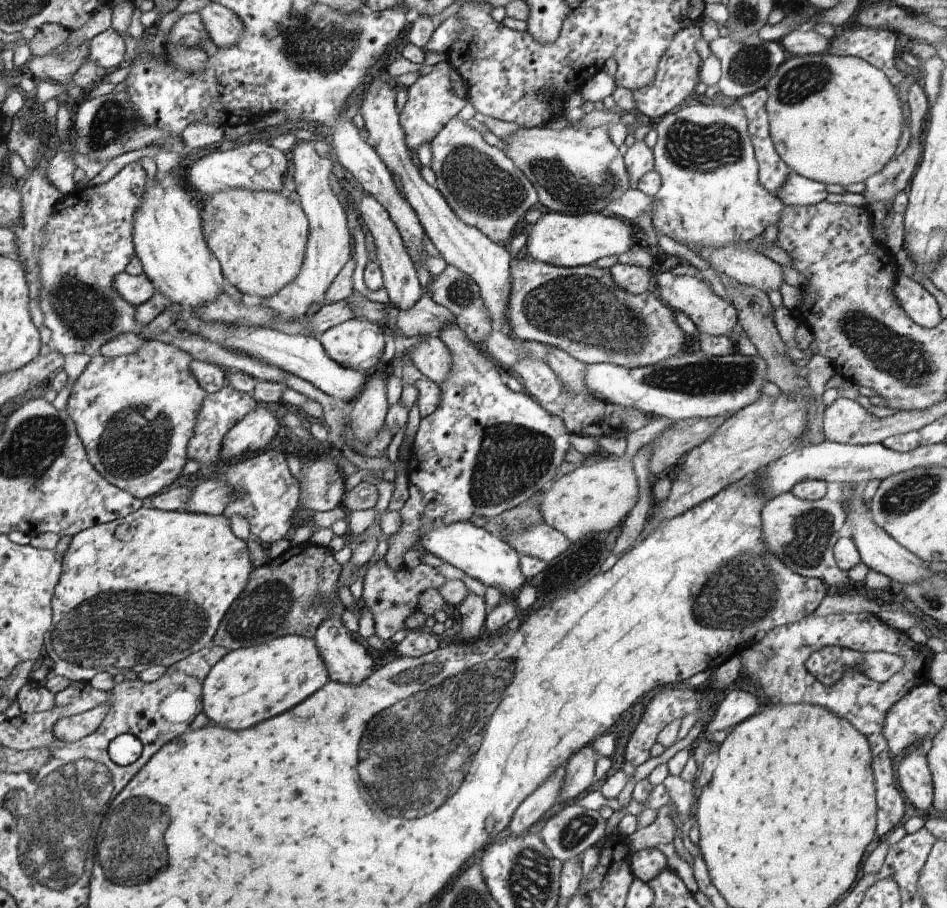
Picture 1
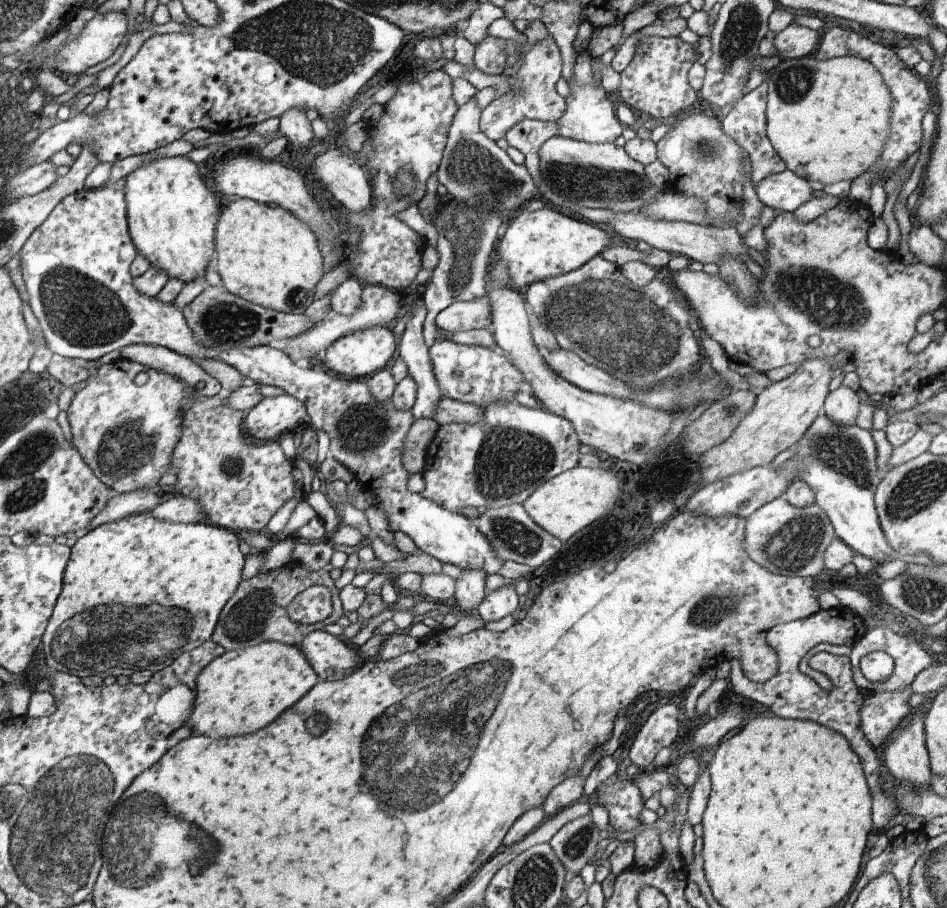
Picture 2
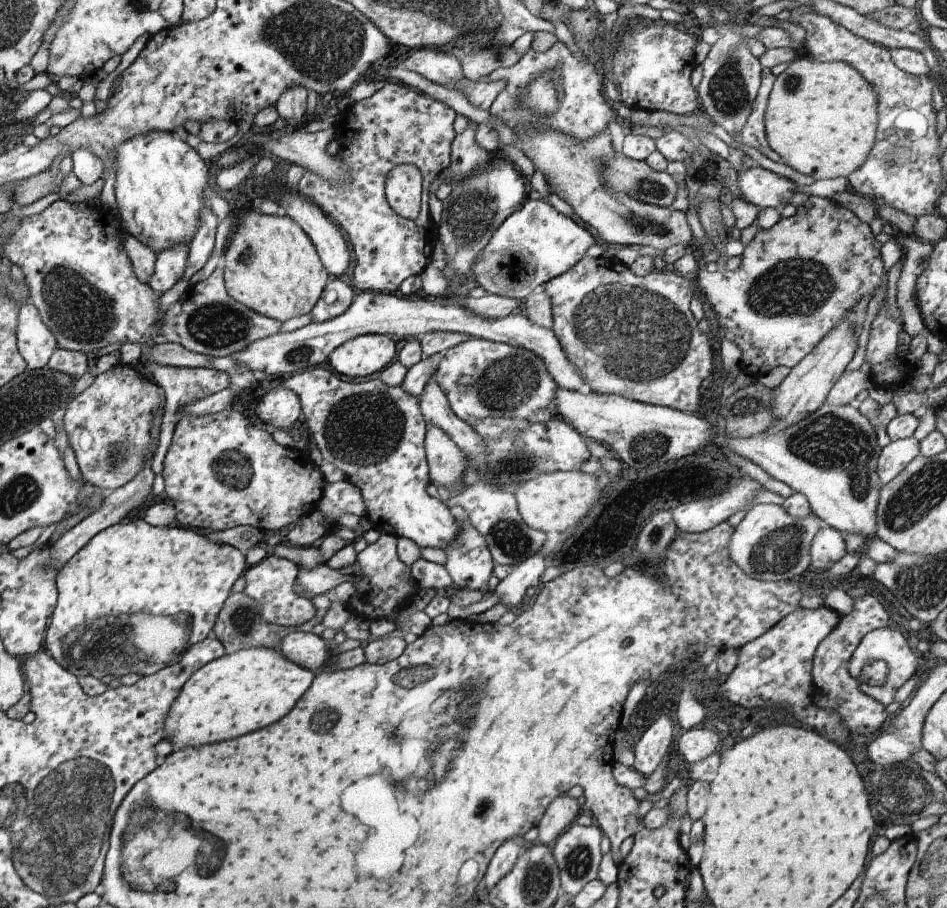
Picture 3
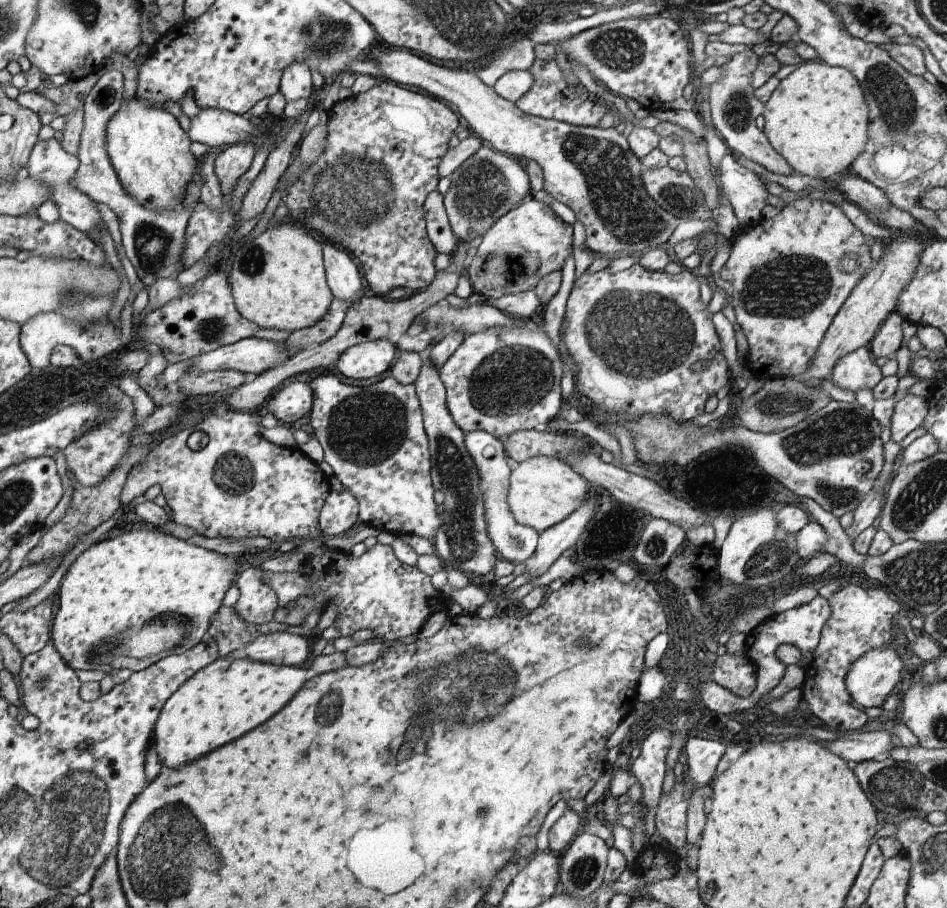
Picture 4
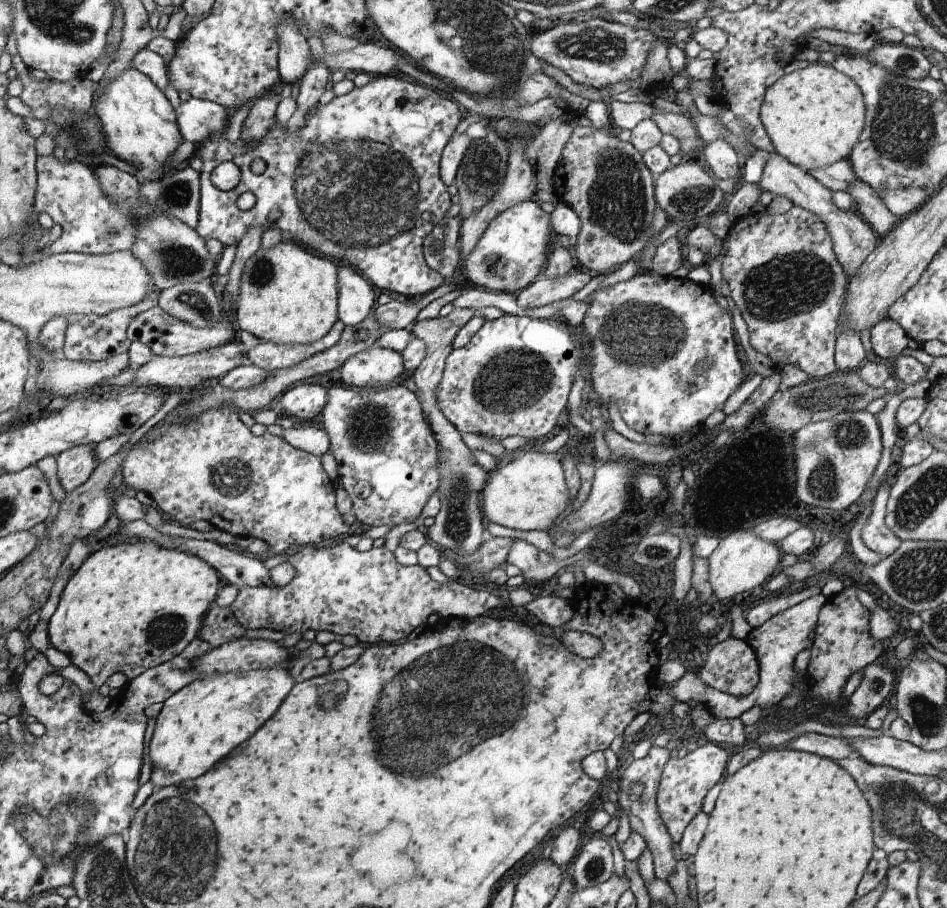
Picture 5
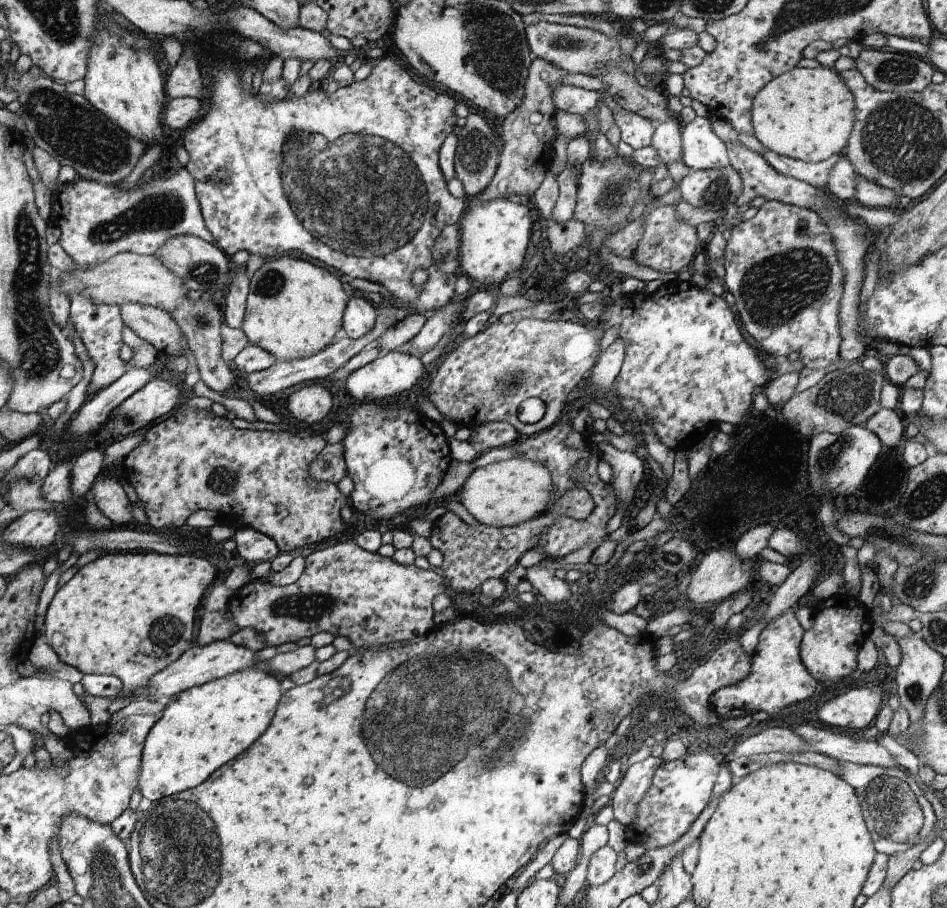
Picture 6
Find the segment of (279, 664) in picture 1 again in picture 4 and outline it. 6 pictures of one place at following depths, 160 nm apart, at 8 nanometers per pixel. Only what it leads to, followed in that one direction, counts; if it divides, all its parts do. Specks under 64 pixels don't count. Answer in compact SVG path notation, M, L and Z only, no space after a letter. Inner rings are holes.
M227 655L226 657L218 657L211 665L205 666L201 668L198 673L195 674L194 677L190 678L186 682L186 684L182 685L166 702L163 706L162 712L159 714L158 720L155 722L155 745L157 753L160 755L160 760L162 760L163 766L167 766L171 769L178 769L182 765L190 765L192 761L199 760L200 757L207 756L208 753L211 753L212 750L218 749L222 746L222 744L228 744L228 742L232 742L232 740L236 740L236 738L240 738L240 736L244 736L246 732L250 732L250 730L254 730L256 726L260 726L262 722L266 722L275 716L276 713L279 713L280 710L284 708L294 697L295 694L299 692L300 689L303 688L304 685L307 684L308 681L311 680L313 676L317 674L312 674L312 665L308 664L302 667L295 667L290 665L275 665L274 663L263 663L262 661L255 661L254 659L250 659L248 657L244 658L236 658L231 655Z

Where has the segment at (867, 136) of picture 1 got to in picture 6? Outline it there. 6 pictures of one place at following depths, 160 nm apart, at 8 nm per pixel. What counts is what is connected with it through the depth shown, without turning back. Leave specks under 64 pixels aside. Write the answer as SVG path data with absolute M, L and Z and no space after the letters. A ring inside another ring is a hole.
M794 67L776 75L756 93L751 108L753 134L766 149L776 154L804 162L825 161L834 154L844 153L855 123L854 109L854 95L833 67Z

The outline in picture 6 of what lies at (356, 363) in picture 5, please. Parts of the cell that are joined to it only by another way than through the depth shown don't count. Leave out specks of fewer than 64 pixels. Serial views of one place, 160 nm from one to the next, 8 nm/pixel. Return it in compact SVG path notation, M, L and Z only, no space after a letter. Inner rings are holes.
M390 351L352 371L346 379L346 388L356 402L381 402L412 390L412 386L418 384L422 374L424 374L424 368L422 368L420 357L400 351Z

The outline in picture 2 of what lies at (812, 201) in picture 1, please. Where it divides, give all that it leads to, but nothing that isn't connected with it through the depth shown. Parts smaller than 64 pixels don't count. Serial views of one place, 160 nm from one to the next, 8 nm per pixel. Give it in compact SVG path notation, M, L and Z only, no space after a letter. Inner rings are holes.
M788 169L766 177L755 191L765 206L791 213L815 198L808 180Z

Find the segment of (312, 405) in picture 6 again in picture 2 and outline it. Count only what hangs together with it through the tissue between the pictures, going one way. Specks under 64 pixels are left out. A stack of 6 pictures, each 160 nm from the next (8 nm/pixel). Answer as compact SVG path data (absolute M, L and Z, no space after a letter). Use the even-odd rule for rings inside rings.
M292 395L264 397L250 409L244 426L254 441L273 441L284 432L308 422L307 407Z

